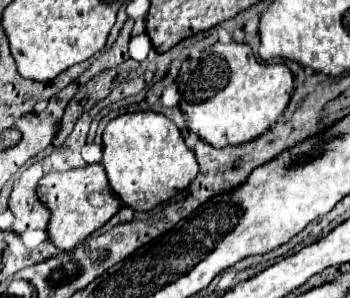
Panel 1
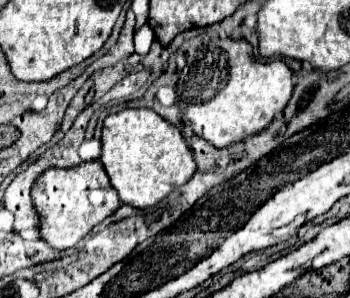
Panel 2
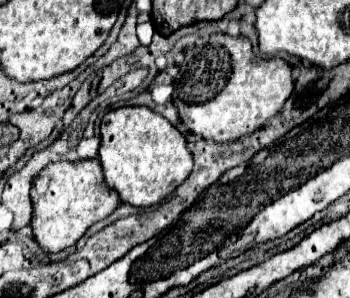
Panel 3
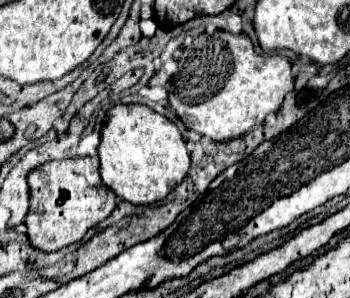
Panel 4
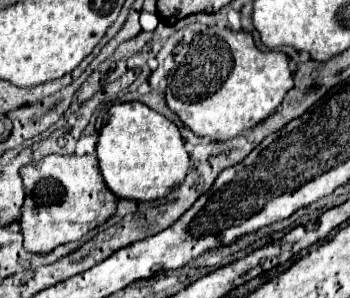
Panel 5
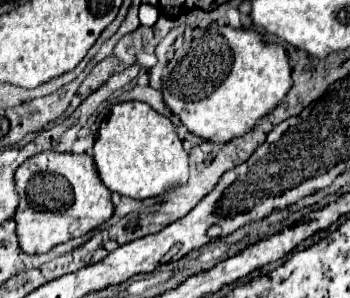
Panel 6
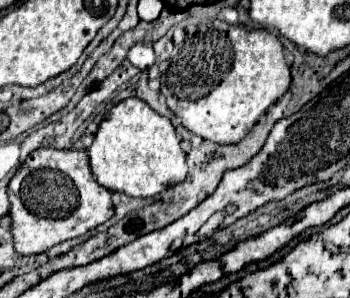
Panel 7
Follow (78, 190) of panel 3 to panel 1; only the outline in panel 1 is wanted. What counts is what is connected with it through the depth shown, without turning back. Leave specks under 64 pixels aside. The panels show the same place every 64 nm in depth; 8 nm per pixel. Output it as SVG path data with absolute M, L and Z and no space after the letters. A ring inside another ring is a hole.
M88 164L84 168L66 172L52 172L40 180L38 196L52 210L48 236L50 242L56 244L60 250L72 250L92 232L102 228L122 208L120 198L116 196L116 192L112 192L108 184L102 164Z

